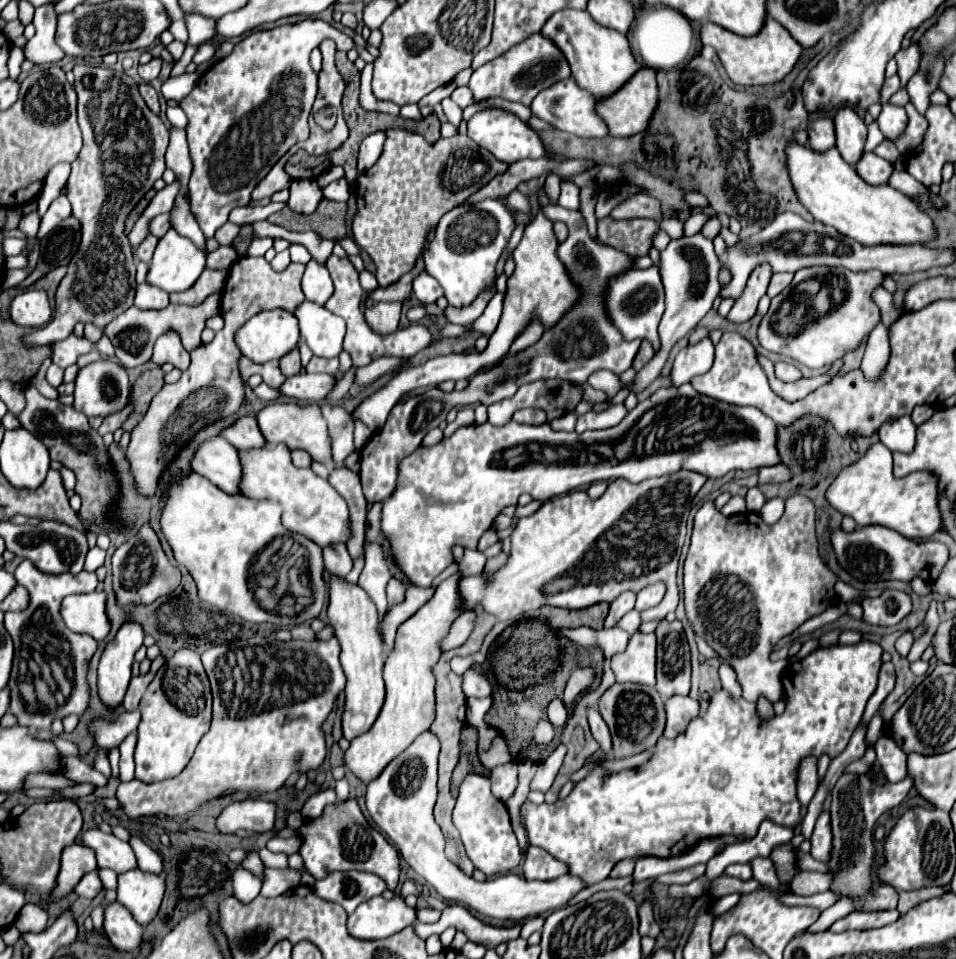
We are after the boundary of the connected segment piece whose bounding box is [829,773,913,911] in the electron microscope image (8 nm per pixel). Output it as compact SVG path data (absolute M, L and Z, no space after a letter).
M845 773L839 777L831 791L831 825L833 825L833 853L829 859L831 875L833 875L833 885L831 891L841 893L843 897L851 895L855 899L863 899L863 911L877 911L877 909L895 909L897 907L897 891L893 887L877 885L875 895L869 895L869 887L873 887L871 879L871 869L873 869L873 827L877 819L897 807L907 793L913 789L913 777L907 775L899 783L885 783L877 785L873 783L871 777L865 775L855 775L855 773Z

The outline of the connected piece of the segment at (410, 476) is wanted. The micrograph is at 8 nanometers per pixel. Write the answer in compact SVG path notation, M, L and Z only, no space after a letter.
M689 383L681 389L659 389L649 399L637 403L637 407L631 409L617 427L601 431L563 433L553 431L549 423L533 427L519 425L515 421L503 427L493 427L491 423L467 425L457 429L451 437L441 439L435 447L419 447L413 455L401 461L397 487L381 511L381 531L387 535L393 555L409 581L419 587L431 587L431 581L453 563L451 547L463 545L475 549L479 537L493 525L499 511L507 505L517 505L521 493L547 501L603 479L623 477L639 483L649 477L675 473L679 469L701 473L707 479L717 479L737 469L761 469L779 463L775 431L773 419L755 407L737 407L717 401L697 393Z

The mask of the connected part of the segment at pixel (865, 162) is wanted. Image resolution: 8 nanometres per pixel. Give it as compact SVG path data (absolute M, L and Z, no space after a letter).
M865 153L865 159L861 159L855 169L871 185L887 185L893 173L893 165L873 153Z

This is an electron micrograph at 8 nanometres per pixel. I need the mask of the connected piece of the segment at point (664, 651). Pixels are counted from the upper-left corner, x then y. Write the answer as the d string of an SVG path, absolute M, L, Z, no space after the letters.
M681 621L661 623L657 635L657 691L663 699L689 695L691 691L691 651Z

